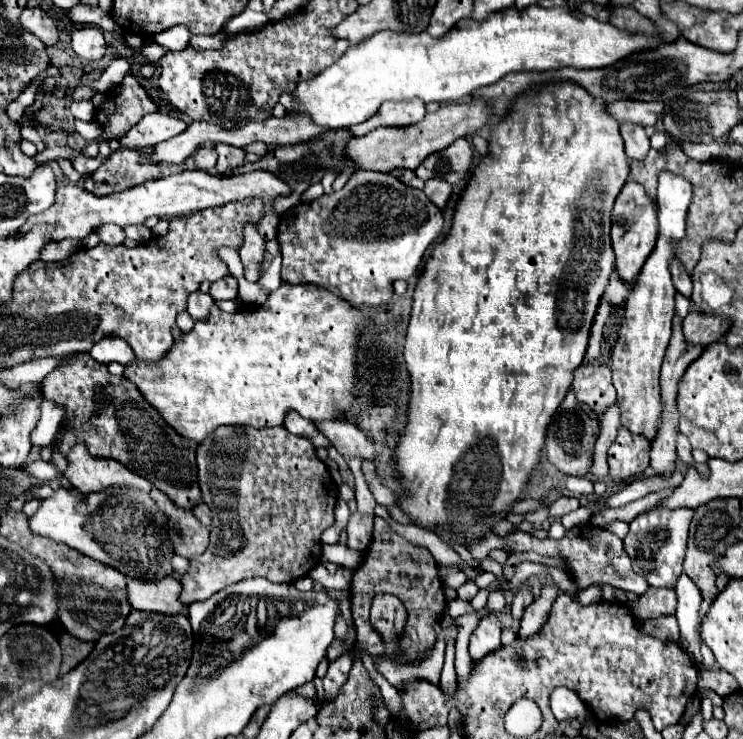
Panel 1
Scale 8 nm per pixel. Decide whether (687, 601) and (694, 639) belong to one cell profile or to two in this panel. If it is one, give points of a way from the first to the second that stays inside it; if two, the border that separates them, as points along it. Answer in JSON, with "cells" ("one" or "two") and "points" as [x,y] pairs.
{"cells":"one","points":[[691,609]]}

